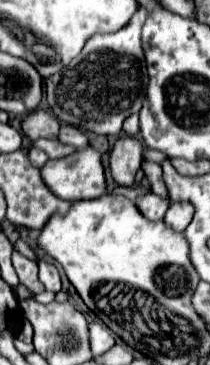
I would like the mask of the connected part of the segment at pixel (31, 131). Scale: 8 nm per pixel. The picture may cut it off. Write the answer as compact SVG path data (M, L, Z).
M38 109L36 113L26 115L26 119L22 121L22 129L24 129L24 133L30 139L40 139L40 137L56 139L58 137L58 131L60 131L60 123L48 111Z

